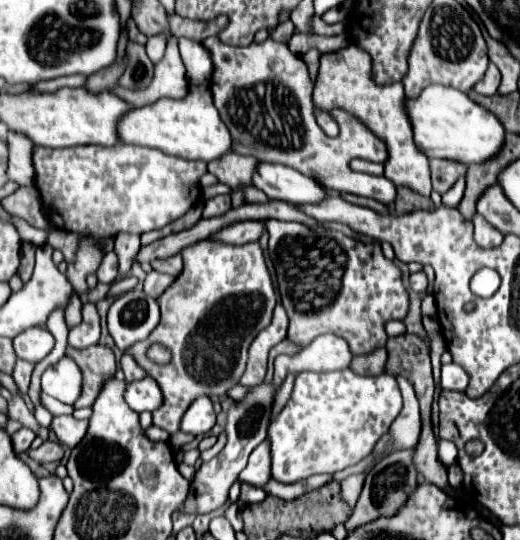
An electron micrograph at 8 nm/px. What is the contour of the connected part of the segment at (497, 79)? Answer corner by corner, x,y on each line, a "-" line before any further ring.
491,62
491,64
489,64
489,68
487,68
487,72
485,72
485,76
483,76
483,80
481,80
481,82
477,82
473,90
475,90
475,92
479,92
479,94
493,96
493,94
497,92
499,84
501,84
501,72
499,72
499,68

